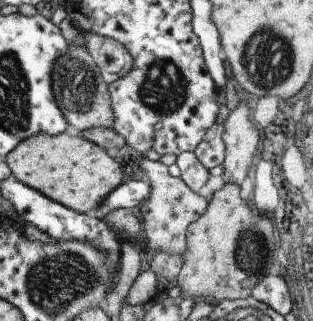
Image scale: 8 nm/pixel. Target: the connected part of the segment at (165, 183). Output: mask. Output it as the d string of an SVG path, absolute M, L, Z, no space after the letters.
M142 158L139 169L144 172L147 183L149 183L149 195L143 199L143 203L139 207L142 231L141 250L145 256L154 252L183 255L187 227L205 213L208 198L205 194L193 193L180 177L171 176L167 171L167 166L159 161L154 162Z

